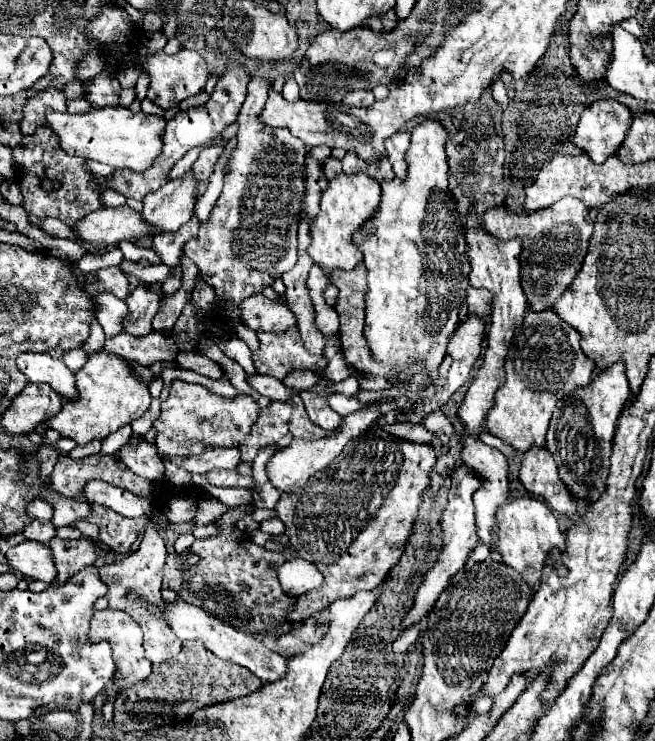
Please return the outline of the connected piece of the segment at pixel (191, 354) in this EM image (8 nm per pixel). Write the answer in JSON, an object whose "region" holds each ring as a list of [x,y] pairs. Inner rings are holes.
{"region":[[[185,351],[185,353],[177,353],[177,365],[181,369],[191,369],[195,373],[201,373],[201,375],[207,375],[211,379],[219,379],[223,377],[223,371],[221,367],[211,361],[209,357],[205,357],[203,353],[199,351]]]}

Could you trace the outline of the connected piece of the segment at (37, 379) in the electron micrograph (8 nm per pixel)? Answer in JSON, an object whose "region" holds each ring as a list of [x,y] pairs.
{"region":[[[21,353],[17,355],[17,367],[31,383],[49,383],[57,393],[61,393],[67,399],[75,395],[75,375],[61,359],[53,359],[47,353]]]}

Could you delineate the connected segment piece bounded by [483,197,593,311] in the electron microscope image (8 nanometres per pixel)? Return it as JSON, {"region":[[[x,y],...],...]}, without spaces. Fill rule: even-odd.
{"region":[[[565,197],[535,215],[517,215],[505,207],[493,207],[483,215],[483,227],[489,235],[497,239],[519,237],[523,241],[521,249],[521,287],[527,297],[529,311],[549,311],[553,303],[569,289],[581,263],[587,255],[589,237],[593,233],[593,221],[589,211],[579,199]]]}

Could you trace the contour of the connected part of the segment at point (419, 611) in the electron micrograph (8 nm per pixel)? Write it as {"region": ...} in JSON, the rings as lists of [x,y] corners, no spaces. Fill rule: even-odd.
{"region":[[[461,465],[451,473],[451,489],[449,489],[449,503],[439,519],[441,523],[441,533],[443,533],[443,543],[441,543],[441,553],[437,557],[437,563],[423,575],[423,581],[415,593],[415,601],[413,607],[409,609],[409,613],[405,615],[405,619],[401,621],[401,629],[407,629],[411,625],[417,625],[421,619],[425,619],[429,615],[429,611],[435,607],[437,597],[449,587],[451,577],[465,565],[469,553],[475,549],[477,545],[477,533],[475,533],[475,515],[473,515],[473,491],[477,491],[477,487],[481,485],[481,481],[473,475],[473,471],[467,471],[469,467]]]}

